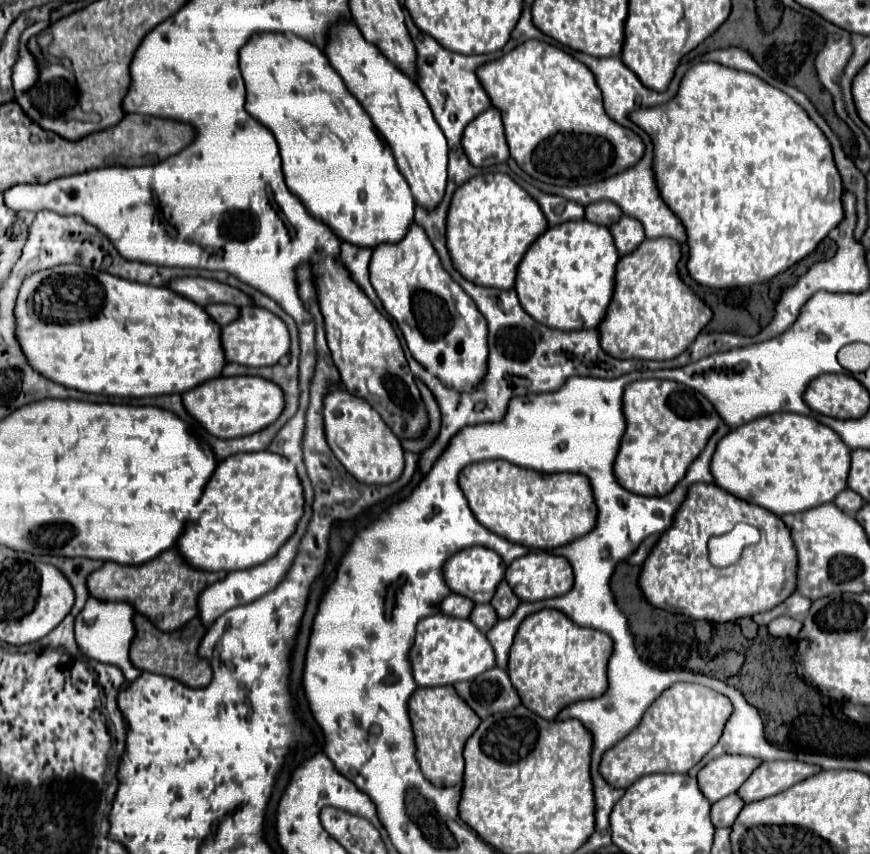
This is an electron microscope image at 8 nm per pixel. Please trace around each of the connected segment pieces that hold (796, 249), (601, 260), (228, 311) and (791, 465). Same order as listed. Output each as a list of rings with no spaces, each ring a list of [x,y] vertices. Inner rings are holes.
[[[699,62],[687,70],[679,84],[679,92],[673,100],[667,104],[651,106],[651,108],[637,108],[629,116],[631,122],[635,122],[643,132],[649,134],[653,142],[653,172],[657,178],[657,190],[663,198],[663,202],[669,206],[669,210],[681,220],[687,234],[687,246],[689,246],[689,258],[687,258],[687,270],[689,276],[709,288],[735,288],[735,286],[749,286],[757,282],[771,280],[773,276],[785,272],[795,262],[805,258],[813,248],[827,236],[831,228],[835,228],[843,220],[843,206],[841,206],[841,176],[833,164],[833,152],[823,136],[823,132],[813,124],[813,120],[805,114],[805,110],[795,104],[785,92],[773,88],[771,84],[763,82],[755,74],[739,72],[733,68],[725,68],[717,62]]]
[[[587,220],[549,226],[525,252],[515,278],[515,292],[527,314],[557,330],[597,328],[611,302],[619,254],[609,228]]]
[[[209,304],[205,310],[221,326],[231,324],[239,316],[239,308],[231,306],[231,304]]]
[[[775,412],[729,430],[713,452],[713,482],[739,500],[767,508],[783,516],[803,512],[833,498],[847,488],[851,450],[827,426],[811,416]]]

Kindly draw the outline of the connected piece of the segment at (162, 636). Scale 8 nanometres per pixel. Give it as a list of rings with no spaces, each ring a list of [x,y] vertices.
[[[135,614],[133,624],[135,624],[135,638],[133,638],[131,648],[129,648],[129,660],[133,662],[135,668],[179,680],[189,688],[203,688],[203,686],[207,686],[211,682],[211,666],[209,666],[209,662],[197,656],[199,642],[201,642],[201,638],[203,638],[203,634],[207,630],[201,624],[199,618],[189,620],[183,628],[179,628],[175,632],[169,632],[169,634],[157,630],[143,614]]]

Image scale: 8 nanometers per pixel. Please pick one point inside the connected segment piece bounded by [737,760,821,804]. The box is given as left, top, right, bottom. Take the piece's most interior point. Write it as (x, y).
(770, 778)

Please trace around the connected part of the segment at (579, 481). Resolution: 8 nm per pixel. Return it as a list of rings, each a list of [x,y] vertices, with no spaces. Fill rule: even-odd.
[[[485,460],[463,468],[459,486],[481,526],[525,548],[549,550],[565,546],[595,526],[597,506],[583,474],[547,474],[505,460]]]

